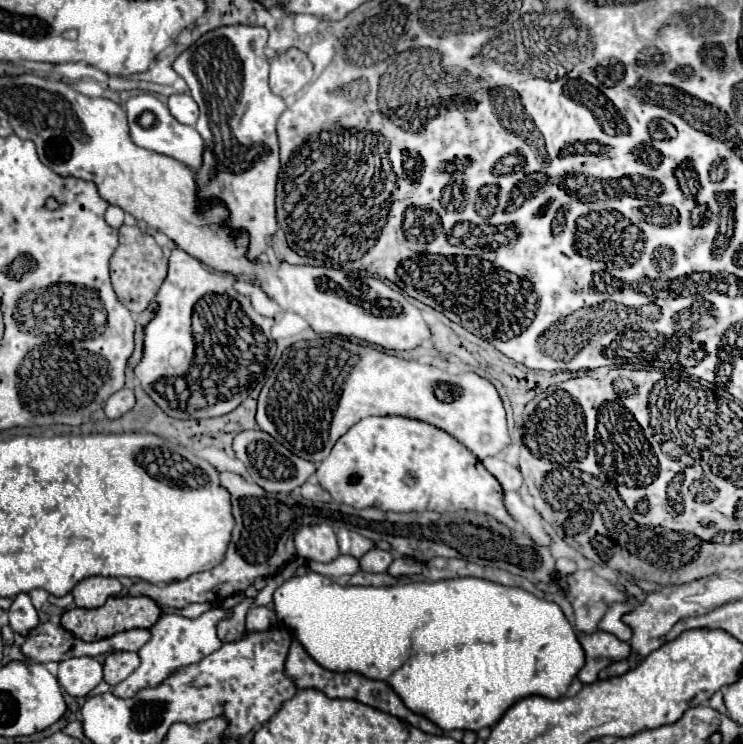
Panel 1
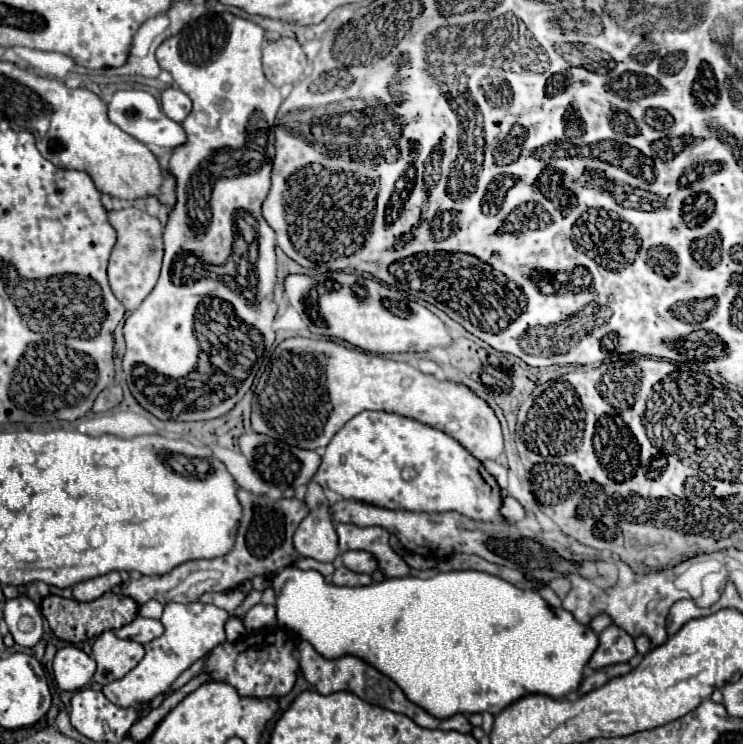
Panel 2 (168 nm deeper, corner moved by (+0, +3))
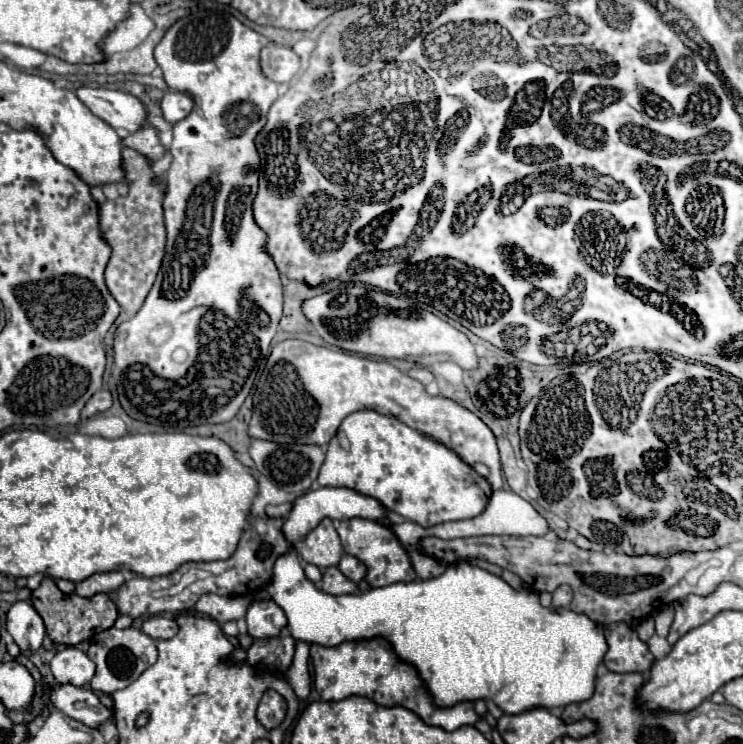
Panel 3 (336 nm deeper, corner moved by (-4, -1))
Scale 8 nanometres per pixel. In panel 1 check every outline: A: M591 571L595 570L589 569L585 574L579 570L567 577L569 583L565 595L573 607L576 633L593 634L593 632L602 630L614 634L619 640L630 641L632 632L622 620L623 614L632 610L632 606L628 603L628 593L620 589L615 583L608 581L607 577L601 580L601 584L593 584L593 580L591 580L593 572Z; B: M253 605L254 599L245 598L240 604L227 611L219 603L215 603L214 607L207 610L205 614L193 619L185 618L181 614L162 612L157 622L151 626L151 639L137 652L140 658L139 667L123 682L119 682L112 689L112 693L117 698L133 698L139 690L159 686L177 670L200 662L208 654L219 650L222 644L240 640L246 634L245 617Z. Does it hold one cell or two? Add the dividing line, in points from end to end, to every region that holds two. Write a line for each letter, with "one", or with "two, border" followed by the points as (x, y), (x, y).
A: two, border (627, 603), (614, 602), (598, 621), (598, 629)
B: two, border (229, 611), (216, 626), (217, 637), (223, 643)

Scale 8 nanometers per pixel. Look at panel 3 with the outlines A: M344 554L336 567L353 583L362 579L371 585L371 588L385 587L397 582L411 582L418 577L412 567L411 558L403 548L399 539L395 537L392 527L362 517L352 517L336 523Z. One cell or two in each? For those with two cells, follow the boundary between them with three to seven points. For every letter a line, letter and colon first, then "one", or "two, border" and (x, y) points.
A: two, border (344, 554), (351, 554), (365, 567), (364, 578)

